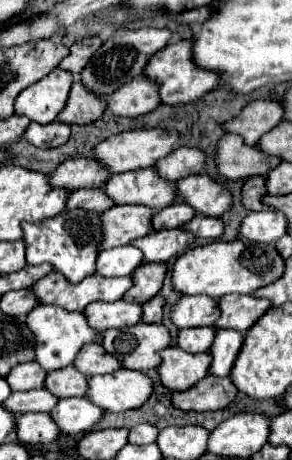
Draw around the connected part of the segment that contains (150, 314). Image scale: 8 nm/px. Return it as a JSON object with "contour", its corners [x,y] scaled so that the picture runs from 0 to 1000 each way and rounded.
{"contour":[[[545,639],[524,652],[510,652],[503,661],[490,661],[490,700],[545,704],[558,696],[558,665],[565,665],[565,652]]]}

